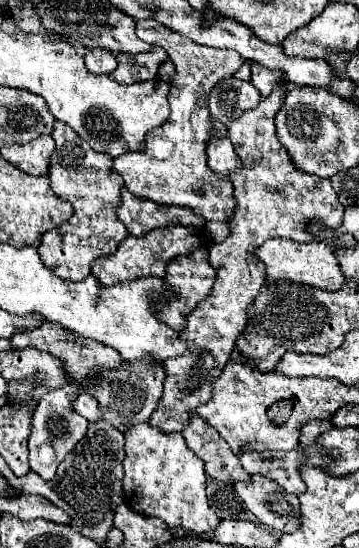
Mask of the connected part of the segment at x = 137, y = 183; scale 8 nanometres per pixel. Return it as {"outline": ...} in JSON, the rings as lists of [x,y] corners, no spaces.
{"outline":[[[156,19],[136,21],[136,35],[146,43],[164,47],[176,67],[176,79],[172,79],[168,93],[170,117],[162,127],[146,135],[146,149],[142,153],[116,157],[112,169],[122,175],[126,187],[136,197],[152,199],[164,205],[188,205],[196,211],[196,215],[202,215],[208,221],[230,221],[236,207],[232,183],[230,179],[224,179],[224,175],[216,175],[216,171],[212,171],[206,163],[206,141],[212,129],[208,93],[222,77],[236,73],[244,59],[236,55],[236,51],[196,45],[180,33],[168,31],[168,27],[156,23]]]}

